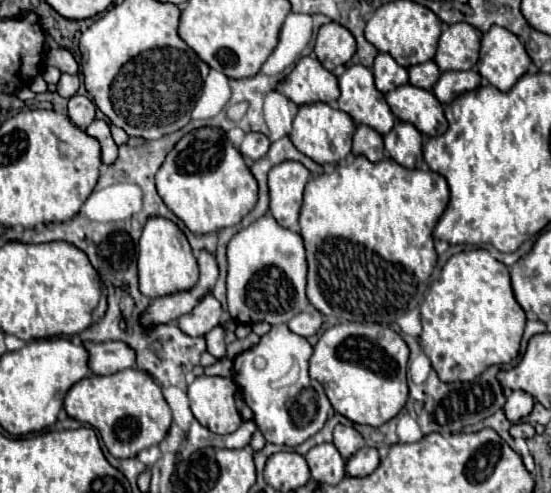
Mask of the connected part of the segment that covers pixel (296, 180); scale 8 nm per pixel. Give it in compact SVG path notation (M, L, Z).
M282 162L270 170L270 214L282 228L296 230L298 212L302 206L302 192L310 172L300 162Z

